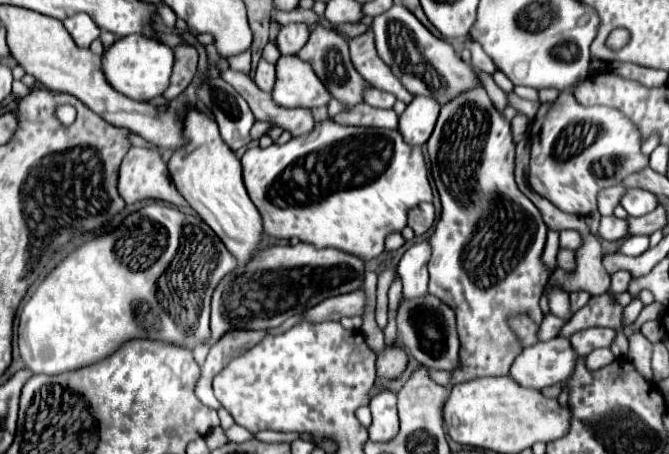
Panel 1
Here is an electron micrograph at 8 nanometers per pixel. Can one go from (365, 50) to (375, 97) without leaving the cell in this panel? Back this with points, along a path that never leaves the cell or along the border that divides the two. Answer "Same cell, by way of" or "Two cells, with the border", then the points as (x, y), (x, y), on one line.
Two cells, with the border (367, 85), (376, 87), (377, 89), (382, 89), (383, 91), (391, 92), (398, 100)

